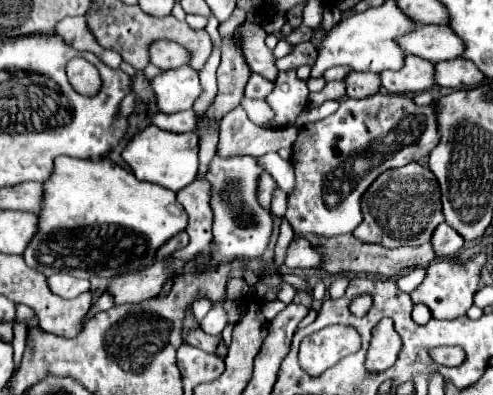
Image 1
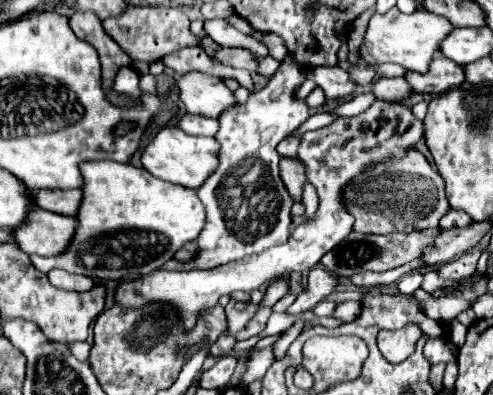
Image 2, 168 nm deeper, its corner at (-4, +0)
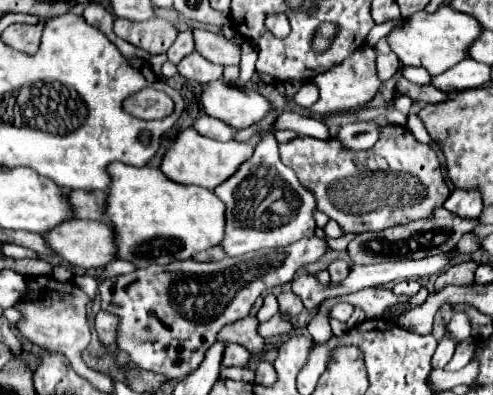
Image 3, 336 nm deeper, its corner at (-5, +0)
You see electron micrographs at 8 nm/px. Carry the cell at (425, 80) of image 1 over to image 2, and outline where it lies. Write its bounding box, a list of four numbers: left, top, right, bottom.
[404,56,464,94]

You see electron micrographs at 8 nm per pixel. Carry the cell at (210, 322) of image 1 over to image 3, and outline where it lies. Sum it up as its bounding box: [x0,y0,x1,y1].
[257,294,279,322]

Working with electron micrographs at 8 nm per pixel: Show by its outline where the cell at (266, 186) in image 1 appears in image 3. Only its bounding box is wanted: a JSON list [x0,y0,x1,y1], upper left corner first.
[279,124,451,232]

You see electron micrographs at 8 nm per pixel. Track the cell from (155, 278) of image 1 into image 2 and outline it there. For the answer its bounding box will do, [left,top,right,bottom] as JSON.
[160,56,310,270]

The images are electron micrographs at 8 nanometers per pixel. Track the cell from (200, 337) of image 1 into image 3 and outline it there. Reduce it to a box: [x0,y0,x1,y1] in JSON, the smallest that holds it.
[223,344,251,366]

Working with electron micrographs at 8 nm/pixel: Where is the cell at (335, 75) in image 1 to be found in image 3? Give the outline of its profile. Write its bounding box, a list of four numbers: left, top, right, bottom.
[403,66,431,84]

